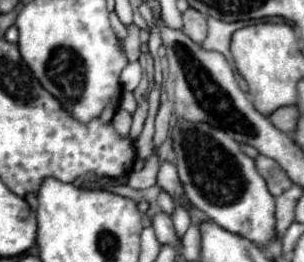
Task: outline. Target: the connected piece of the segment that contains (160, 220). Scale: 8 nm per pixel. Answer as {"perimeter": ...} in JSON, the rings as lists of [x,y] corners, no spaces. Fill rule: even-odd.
{"perimeter":[[[155,213],[151,217],[151,227],[159,239],[159,243],[169,243],[169,245],[177,245],[177,235],[175,229],[171,225],[171,217],[167,213]]]}

